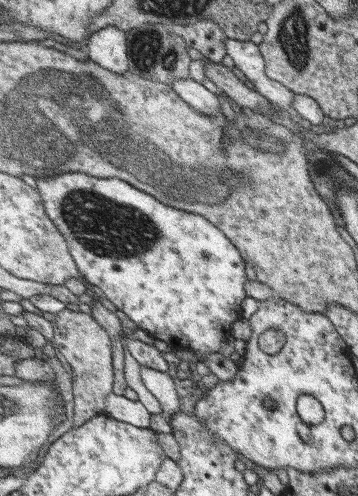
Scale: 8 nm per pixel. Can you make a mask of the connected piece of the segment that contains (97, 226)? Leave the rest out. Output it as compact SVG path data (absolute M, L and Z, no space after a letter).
M68 172L56 175L56 177L44 177L44 179L36 179L36 190L40 193L42 205L46 215L51 219L52 223L58 227L60 235L66 242L68 253L74 261L80 277L86 278L89 283L101 289L106 298L118 309L122 311L128 319L132 320L138 327L154 338L164 341L164 343L177 343L178 341L186 341L186 337L192 335L192 339L204 337L208 343L198 343L198 345L180 345L178 347L188 347L193 352L200 353L216 353L224 341L224 337L230 331L230 325L238 319L240 313L240 304L246 297L244 294L244 283L246 283L246 275L244 275L244 260L240 259L240 252L236 251L235 244L231 242L217 228L215 224L208 221L204 216L196 213L187 212L182 209L174 209L168 207L164 203L158 203L154 197L138 191L138 188L126 183L124 180L116 178L98 179L96 176L86 175L80 172Z

